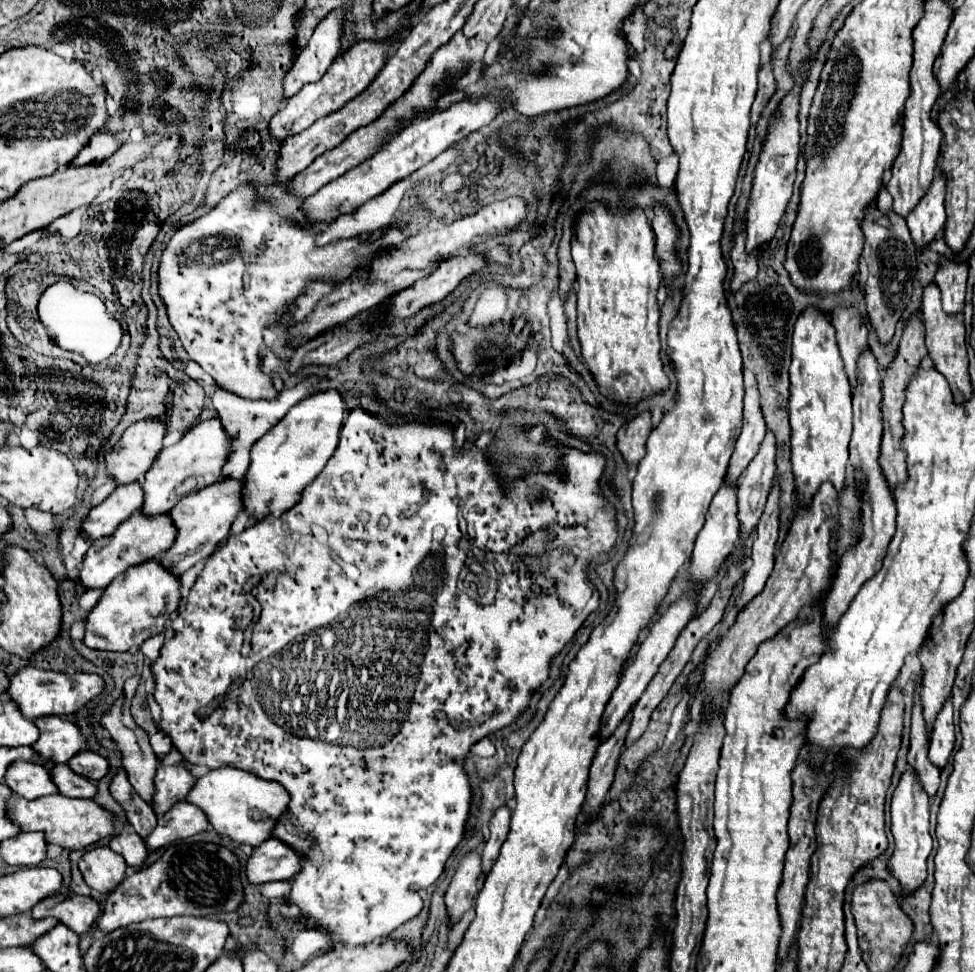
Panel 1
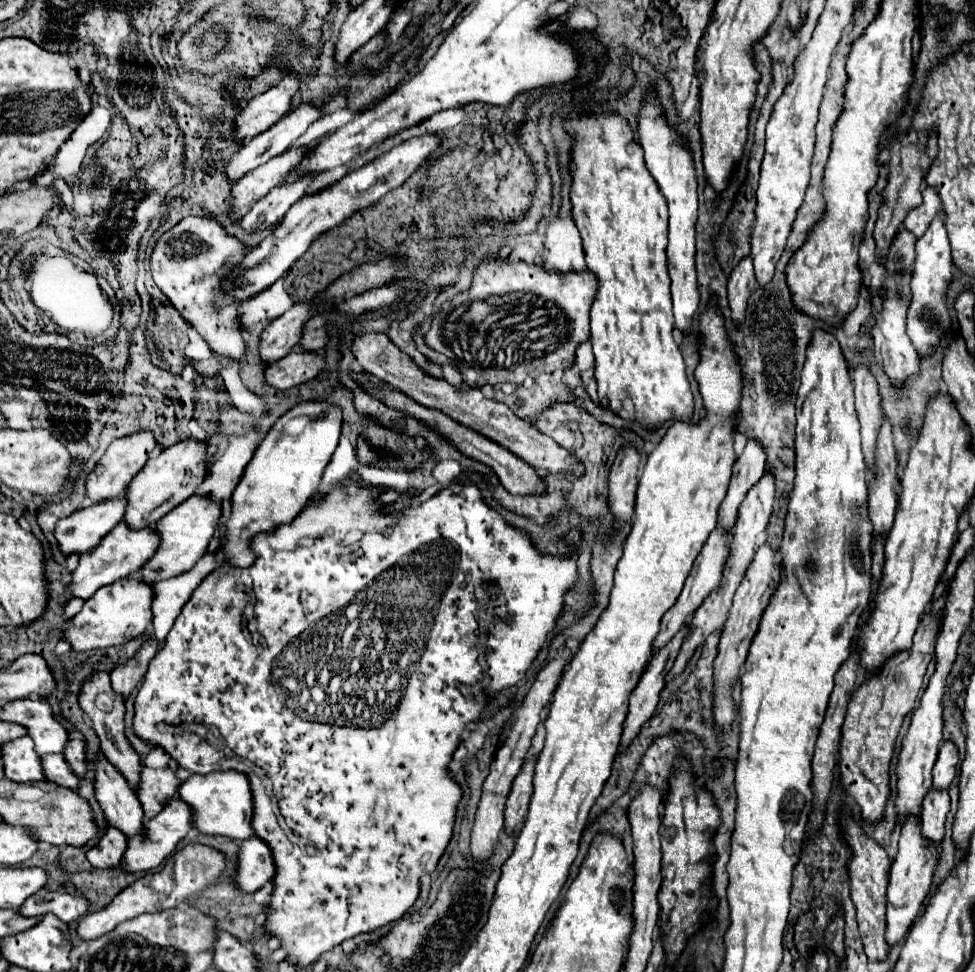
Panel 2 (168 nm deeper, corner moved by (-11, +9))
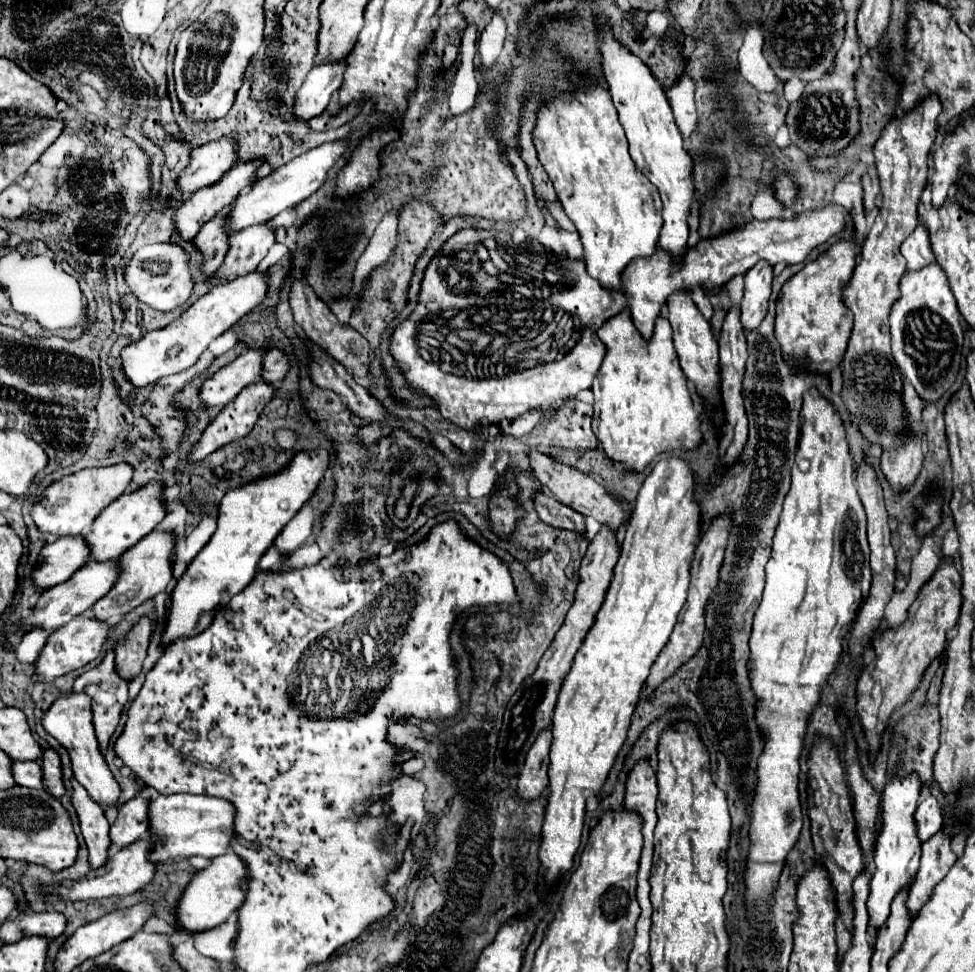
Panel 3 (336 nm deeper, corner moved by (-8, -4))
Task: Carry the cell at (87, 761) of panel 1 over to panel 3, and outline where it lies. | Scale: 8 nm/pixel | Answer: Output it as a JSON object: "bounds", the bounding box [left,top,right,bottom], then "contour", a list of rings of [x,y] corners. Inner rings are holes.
{"bounds":[40,749,64,797],"contour":[[[46,749],[42,755],[40,763],[44,771],[44,789],[46,793],[60,797],[64,793],[64,783],[62,783],[62,769],[60,769],[60,757],[54,749]]]}

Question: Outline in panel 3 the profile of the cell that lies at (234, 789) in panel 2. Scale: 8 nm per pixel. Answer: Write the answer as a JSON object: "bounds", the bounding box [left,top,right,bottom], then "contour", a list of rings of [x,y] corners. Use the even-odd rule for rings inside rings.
{"bounds":[148,795,234,863],"contour":[[[160,795],[158,799],[150,801],[150,819],[148,831],[156,837],[150,861],[164,863],[168,859],[188,859],[194,855],[214,859],[224,855],[230,849],[230,841],[234,837],[234,807],[228,801],[208,797],[208,795]]]}

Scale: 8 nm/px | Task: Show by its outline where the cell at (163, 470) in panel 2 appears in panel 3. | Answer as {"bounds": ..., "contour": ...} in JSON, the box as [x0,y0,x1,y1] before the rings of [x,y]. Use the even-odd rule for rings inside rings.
{"bounds":[84,481,166,563],"contour":[[[154,481],[154,483],[148,483],[144,489],[124,493],[114,503],[110,503],[100,513],[100,517],[96,517],[92,529],[84,535],[84,541],[88,543],[88,549],[90,549],[90,559],[100,563],[114,561],[132,545],[136,545],[140,539],[144,539],[148,533],[152,533],[152,529],[166,517],[166,507],[160,493],[162,493],[162,485]]]}

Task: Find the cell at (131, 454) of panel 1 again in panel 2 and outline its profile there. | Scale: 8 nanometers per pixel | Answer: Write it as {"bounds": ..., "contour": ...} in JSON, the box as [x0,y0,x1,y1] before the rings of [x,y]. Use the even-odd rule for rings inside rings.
{"bounds":[87,432,157,502],"contour":[[[135,432],[131,436],[113,440],[111,446],[107,448],[105,456],[97,462],[95,470],[87,476],[87,496],[93,502],[101,502],[101,500],[109,500],[115,496],[123,496],[127,492],[127,484],[131,484],[133,476],[139,474],[139,468],[143,468],[143,464],[147,464],[151,450],[157,446],[155,434],[153,432]]]}

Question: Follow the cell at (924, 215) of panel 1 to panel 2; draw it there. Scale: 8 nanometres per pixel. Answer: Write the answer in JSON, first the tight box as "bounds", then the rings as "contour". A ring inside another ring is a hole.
{"bounds":[907,210,953,356],"contour":[[[943,210],[937,212],[927,232],[917,240],[917,260],[913,264],[913,300],[907,314],[907,334],[921,356],[931,354],[931,348],[939,342],[939,336],[949,328],[949,312],[945,306],[945,292],[953,278],[951,272],[951,248],[947,230],[943,226]]]}

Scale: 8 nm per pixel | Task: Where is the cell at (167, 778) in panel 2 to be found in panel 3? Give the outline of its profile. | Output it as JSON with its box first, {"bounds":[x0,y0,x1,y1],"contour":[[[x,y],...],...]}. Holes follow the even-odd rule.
{"bounds":[110,797,150,847],"contour":[[[134,797],[118,809],[116,821],[110,825],[112,845],[126,847],[138,839],[148,837],[148,805],[150,801]]]}

